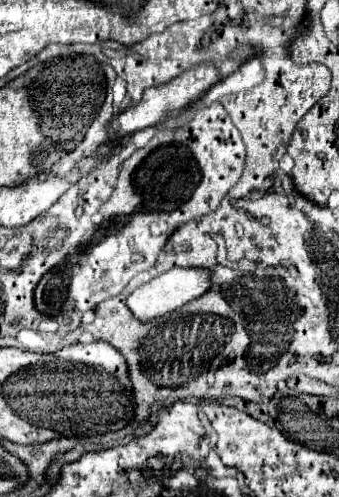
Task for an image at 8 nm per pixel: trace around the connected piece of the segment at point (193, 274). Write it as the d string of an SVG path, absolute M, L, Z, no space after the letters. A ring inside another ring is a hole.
M176 266L176 268L160 274L158 278L150 280L148 284L136 288L126 298L126 306L134 314L134 318L138 318L138 322L146 324L146 322L152 322L152 320L168 314L168 312L182 308L184 304L192 302L194 298L206 294L210 288L212 288L212 276L206 268L178 268Z

